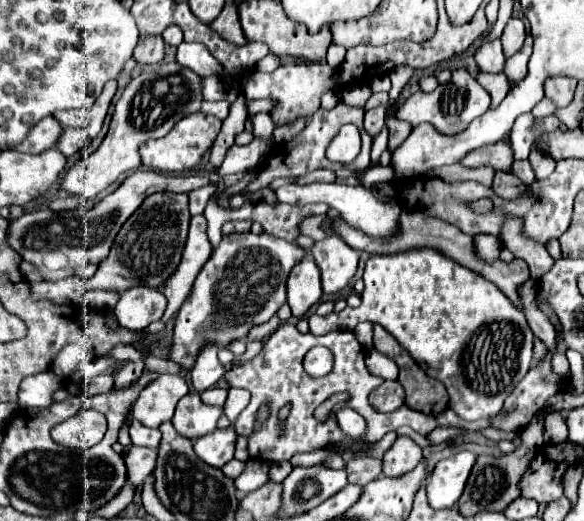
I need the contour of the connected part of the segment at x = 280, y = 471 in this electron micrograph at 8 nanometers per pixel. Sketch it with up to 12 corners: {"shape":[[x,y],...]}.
{"shape":[[281,462],[271,468],[271,480],[283,482],[291,470],[291,462]]}

